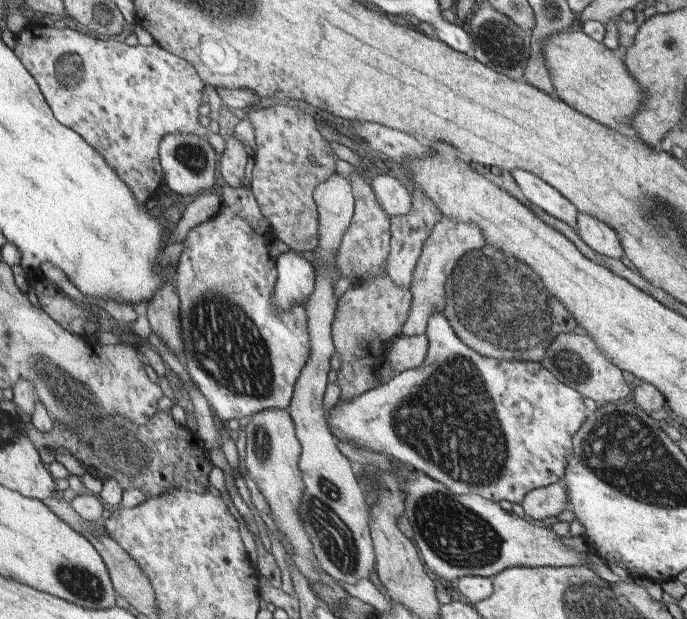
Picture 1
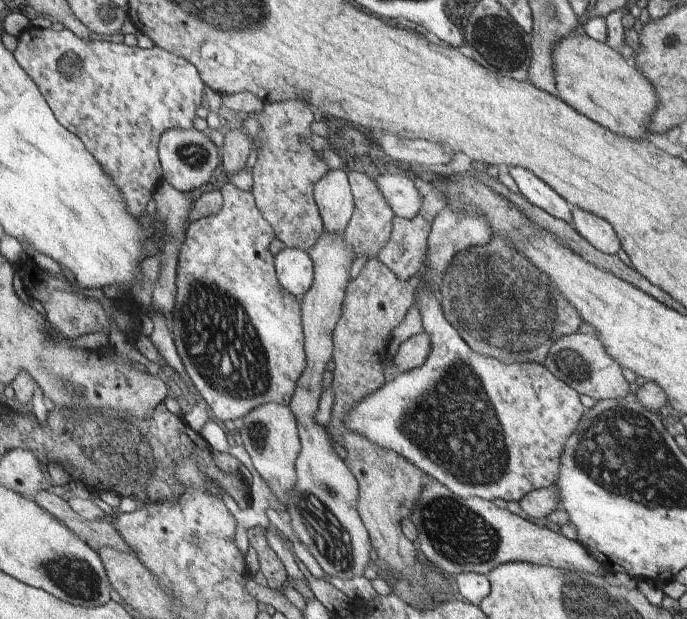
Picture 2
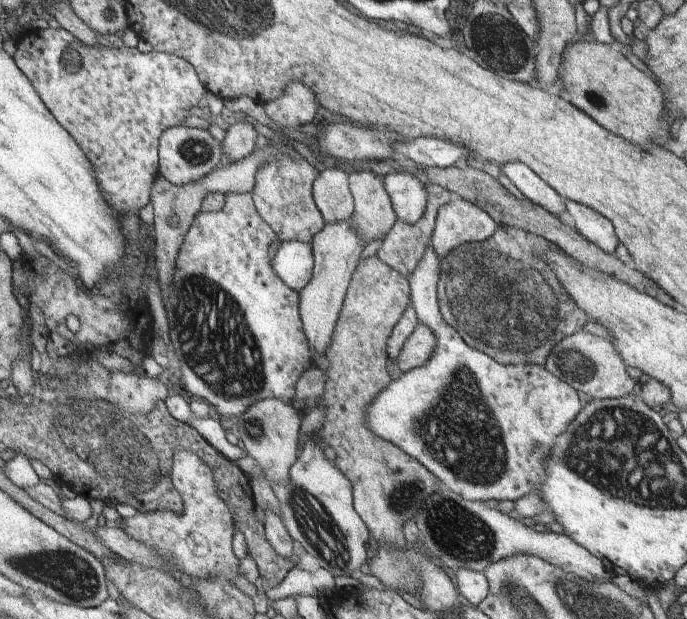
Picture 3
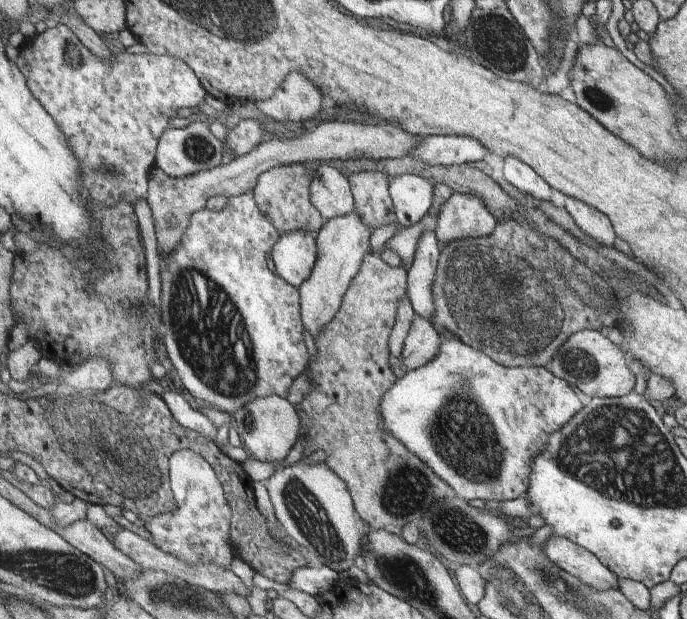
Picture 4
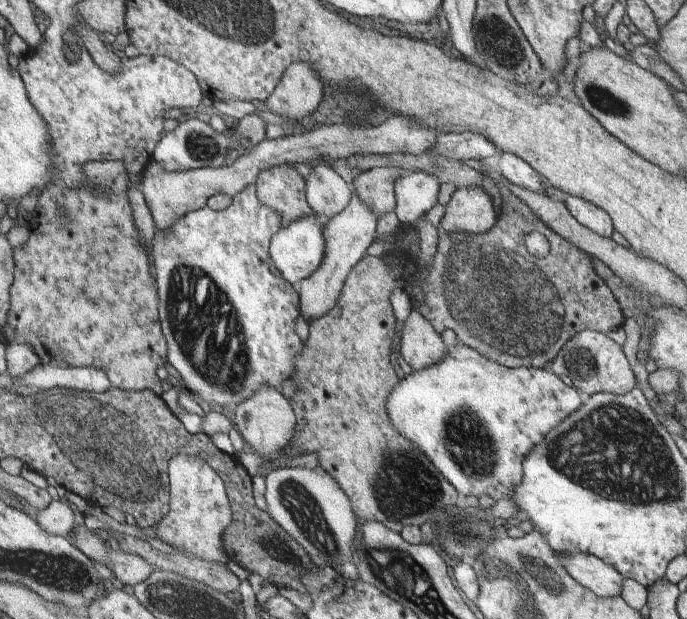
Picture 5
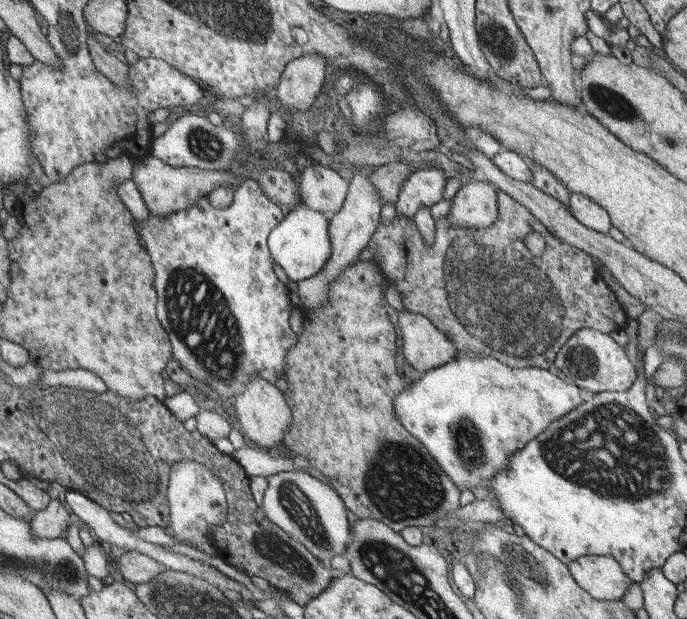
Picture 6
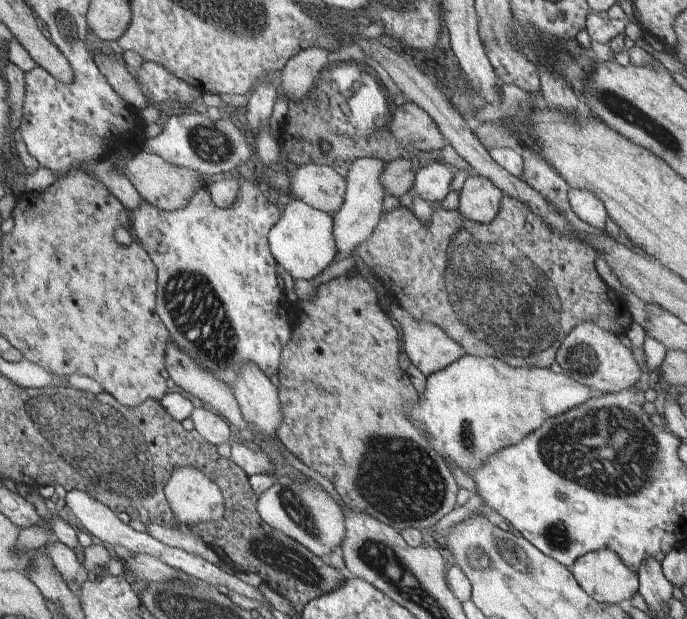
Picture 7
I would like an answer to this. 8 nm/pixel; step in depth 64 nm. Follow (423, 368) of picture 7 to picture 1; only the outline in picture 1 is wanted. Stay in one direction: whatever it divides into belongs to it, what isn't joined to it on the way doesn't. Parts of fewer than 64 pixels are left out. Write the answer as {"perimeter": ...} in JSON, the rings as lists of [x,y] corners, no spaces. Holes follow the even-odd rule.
{"perimeter":[[[426,334],[415,337],[398,335],[396,340],[389,344],[385,362],[398,374],[419,367],[427,358],[429,350],[430,341]]]}

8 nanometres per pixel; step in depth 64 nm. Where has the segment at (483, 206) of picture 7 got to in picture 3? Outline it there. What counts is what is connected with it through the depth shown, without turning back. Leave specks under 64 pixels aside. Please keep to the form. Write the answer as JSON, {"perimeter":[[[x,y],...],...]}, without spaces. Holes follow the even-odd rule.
{"perimeter":[[[452,194],[449,203],[440,207],[437,212],[430,244],[436,251],[437,257],[442,260],[456,247],[468,243],[487,241],[499,227],[497,222],[487,212],[484,212],[484,209],[480,208],[479,205]]]}

